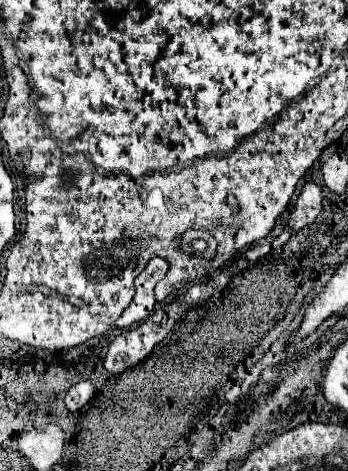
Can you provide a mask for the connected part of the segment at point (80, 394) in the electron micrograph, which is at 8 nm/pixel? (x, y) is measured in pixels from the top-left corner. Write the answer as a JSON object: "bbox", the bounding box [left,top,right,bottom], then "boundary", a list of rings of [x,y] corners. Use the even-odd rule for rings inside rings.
{"bbox":[65,380,95,412],"boundary":[[[81,380],[77,384],[73,384],[65,396],[65,404],[71,412],[81,410],[90,399],[95,396],[95,388],[89,380]]]}

